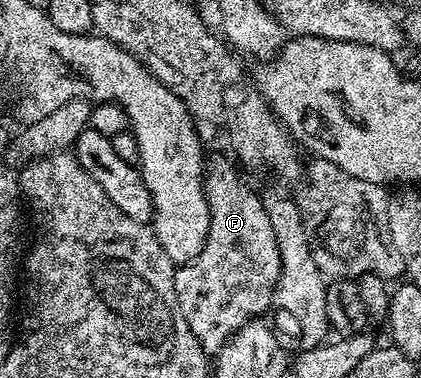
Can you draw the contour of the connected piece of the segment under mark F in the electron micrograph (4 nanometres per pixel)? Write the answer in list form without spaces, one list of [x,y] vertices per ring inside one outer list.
[[[218,156],[211,164],[209,161],[204,172],[206,201],[210,207],[210,225],[206,241],[195,260],[174,269],[174,289],[178,295],[178,305],[192,334],[202,344],[202,351],[206,354],[221,353],[231,337],[241,332],[247,324],[257,321],[261,317],[258,315],[266,307],[271,307],[274,288],[278,285],[282,269],[280,246],[276,246],[276,234],[272,230],[272,222],[268,222],[268,210],[264,206],[262,196],[254,193],[242,181],[243,173],[236,167],[235,161],[230,160]]]

